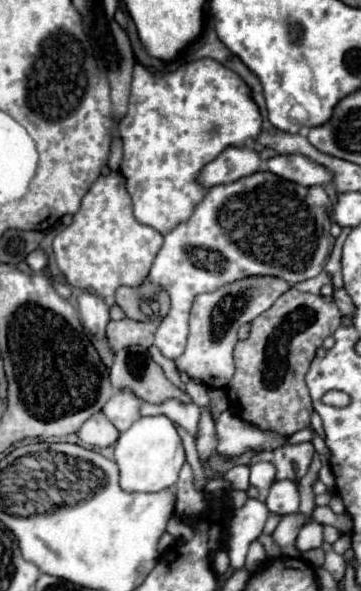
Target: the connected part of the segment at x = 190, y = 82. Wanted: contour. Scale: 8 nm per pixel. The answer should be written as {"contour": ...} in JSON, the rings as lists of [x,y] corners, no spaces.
{"contour":[[[203,58],[199,62],[181,64],[175,72],[151,74],[145,66],[135,64],[129,110],[119,122],[119,134],[123,140],[121,172],[127,182],[127,192],[133,200],[135,218],[141,224],[155,228],[159,234],[169,234],[181,222],[187,222],[195,206],[207,196],[207,188],[199,184],[201,170],[213,162],[225,148],[243,146],[259,136],[261,114],[251,100],[247,84],[223,64]]]}

